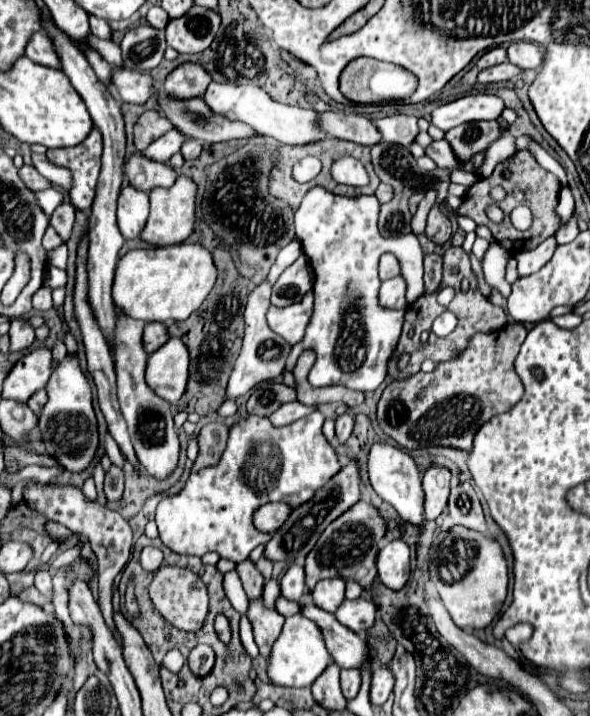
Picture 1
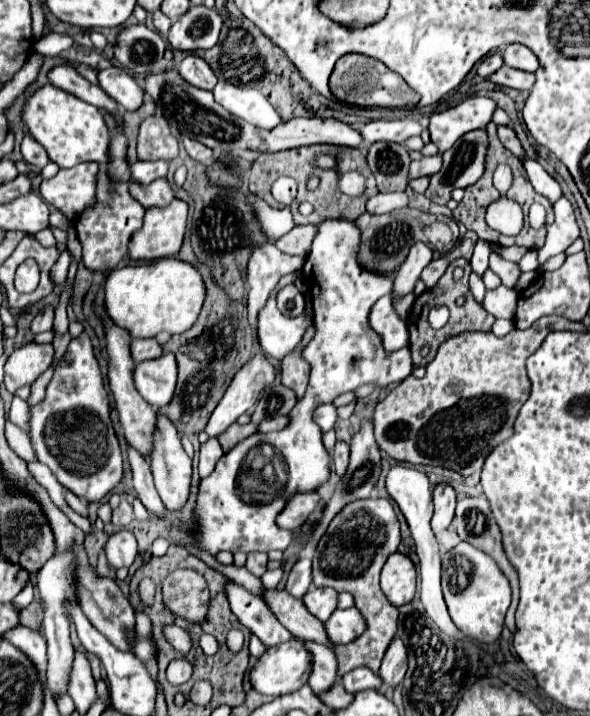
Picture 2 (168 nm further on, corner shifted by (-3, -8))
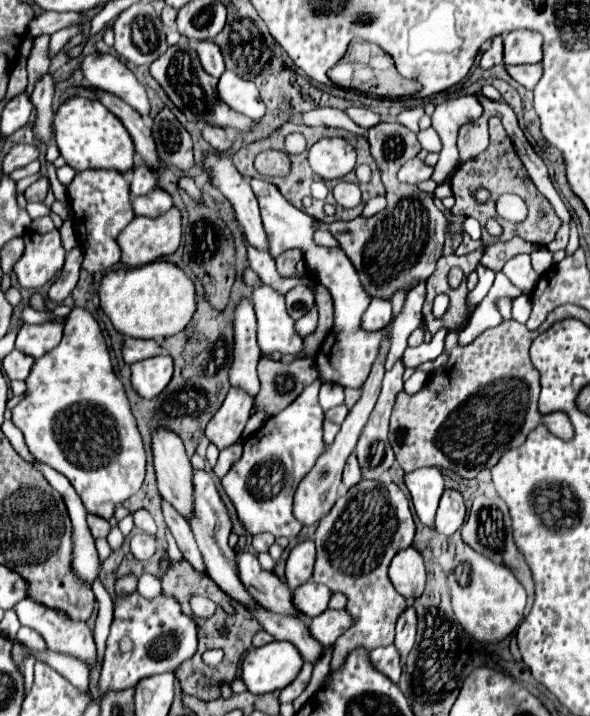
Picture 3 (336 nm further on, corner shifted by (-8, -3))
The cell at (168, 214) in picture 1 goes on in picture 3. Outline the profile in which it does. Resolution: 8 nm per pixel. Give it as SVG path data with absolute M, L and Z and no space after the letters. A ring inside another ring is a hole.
M171 208L169 212L157 216L157 218L143 218L137 216L129 222L129 226L117 236L117 244L121 248L121 262L125 266L143 266L149 262L155 262L161 256L173 254L181 244L181 212L177 208Z

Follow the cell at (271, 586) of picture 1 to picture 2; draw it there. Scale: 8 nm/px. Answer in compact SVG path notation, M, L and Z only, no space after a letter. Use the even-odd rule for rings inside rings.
M276 569L276 571L266 571L264 577L262 577L262 583L266 589L276 589L278 583L282 579L282 569Z

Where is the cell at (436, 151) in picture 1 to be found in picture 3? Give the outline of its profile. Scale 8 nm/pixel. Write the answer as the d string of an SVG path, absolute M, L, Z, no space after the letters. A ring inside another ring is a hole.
M413 158L401 166L397 178L407 184L419 184L423 180L429 180L431 174L433 174L431 166L425 166L425 162L421 162L419 158Z

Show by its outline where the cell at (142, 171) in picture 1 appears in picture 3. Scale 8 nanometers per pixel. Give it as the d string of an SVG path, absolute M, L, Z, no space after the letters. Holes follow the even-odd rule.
M159 188L149 192L149 196L139 196L137 200L133 200L135 216L147 216L147 218L157 218L163 212L167 212L171 206L173 206L171 196Z

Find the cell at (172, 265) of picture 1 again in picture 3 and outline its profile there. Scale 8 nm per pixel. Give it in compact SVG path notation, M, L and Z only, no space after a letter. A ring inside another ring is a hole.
M157 260L139 268L107 272L99 284L99 300L101 310L119 334L161 343L165 338L179 334L189 324L195 312L195 284L179 266Z

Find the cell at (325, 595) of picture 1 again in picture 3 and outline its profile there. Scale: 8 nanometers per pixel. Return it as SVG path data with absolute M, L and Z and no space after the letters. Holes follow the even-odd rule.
M305 582L293 590L293 606L301 616L307 616L307 618L313 618L325 612L329 598L331 598L331 592L323 584Z

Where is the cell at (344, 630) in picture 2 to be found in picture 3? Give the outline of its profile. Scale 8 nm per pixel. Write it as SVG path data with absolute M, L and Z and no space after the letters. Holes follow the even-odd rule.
M325 610L311 618L307 628L317 642L329 646L341 636L341 632L345 632L345 628L349 628L349 614L345 610Z

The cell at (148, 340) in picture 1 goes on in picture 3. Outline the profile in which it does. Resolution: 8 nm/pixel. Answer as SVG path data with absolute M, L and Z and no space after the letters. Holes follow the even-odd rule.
M125 338L123 342L123 360L125 364L133 364L151 356L157 356L163 352L163 348L155 340L137 340L137 338Z

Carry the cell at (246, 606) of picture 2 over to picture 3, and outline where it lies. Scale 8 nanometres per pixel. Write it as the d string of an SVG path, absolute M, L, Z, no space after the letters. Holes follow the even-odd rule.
M195 470L195 520L191 520L191 528L195 534L195 540L199 544L199 550L203 554L205 566L207 566L207 574L209 578L231 598L239 600L239 604L249 604L249 606L257 606L257 602L249 596L249 592L245 592L245 588L241 588L241 582L237 580L237 572L233 572L233 550L227 544L227 538L231 534L233 522L229 518L229 512L219 496L219 490L215 486L215 482L211 480L211 476L203 470Z

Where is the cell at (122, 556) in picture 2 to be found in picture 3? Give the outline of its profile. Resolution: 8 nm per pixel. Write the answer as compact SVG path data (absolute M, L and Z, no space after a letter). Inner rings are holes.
M137 534L131 538L131 552L137 560L149 560L157 552L155 534Z

